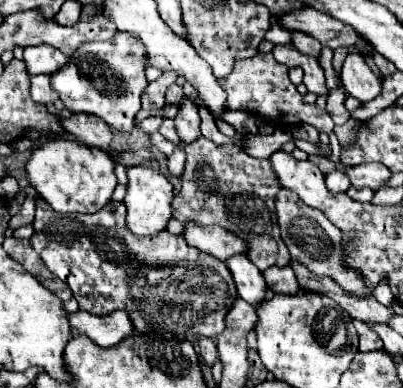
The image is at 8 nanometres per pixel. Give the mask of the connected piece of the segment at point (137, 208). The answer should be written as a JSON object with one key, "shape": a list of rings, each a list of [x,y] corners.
{"shape":[[[133,166],[127,170],[127,176],[129,176],[127,196],[123,200],[127,206],[127,228],[137,236],[155,236],[157,232],[165,230],[167,220],[171,218],[173,186],[163,174],[147,166]]]}

